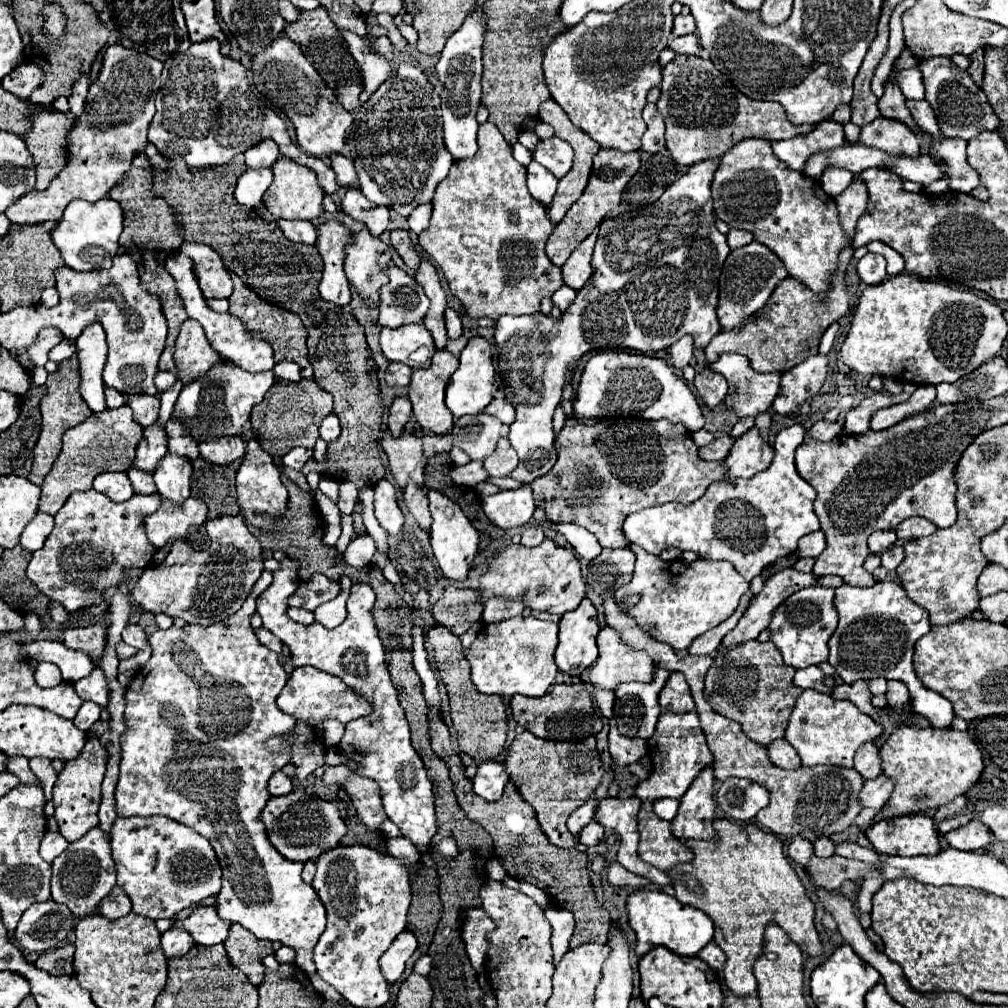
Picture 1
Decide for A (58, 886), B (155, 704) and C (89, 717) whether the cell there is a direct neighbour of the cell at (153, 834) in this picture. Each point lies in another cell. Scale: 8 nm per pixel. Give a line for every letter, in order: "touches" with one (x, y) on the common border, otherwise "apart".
A: touches (113, 859)
B: touches (190, 828)
C: apart

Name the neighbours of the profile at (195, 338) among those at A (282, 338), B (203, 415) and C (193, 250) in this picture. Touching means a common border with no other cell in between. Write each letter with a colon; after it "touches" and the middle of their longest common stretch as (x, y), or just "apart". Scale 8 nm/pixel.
A: apart
B: touches (205, 372)
C: apart

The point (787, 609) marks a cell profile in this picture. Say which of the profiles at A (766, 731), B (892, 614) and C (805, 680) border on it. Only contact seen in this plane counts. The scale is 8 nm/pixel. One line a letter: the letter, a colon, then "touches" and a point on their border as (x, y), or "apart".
A: touches (781, 655)
B: touches (833, 632)
C: touches (807, 666)

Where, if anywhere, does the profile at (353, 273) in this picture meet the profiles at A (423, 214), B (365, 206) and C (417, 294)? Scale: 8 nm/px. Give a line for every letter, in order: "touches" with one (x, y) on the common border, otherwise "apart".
A: apart
B: touches (372, 233)
C: touches (384, 285)

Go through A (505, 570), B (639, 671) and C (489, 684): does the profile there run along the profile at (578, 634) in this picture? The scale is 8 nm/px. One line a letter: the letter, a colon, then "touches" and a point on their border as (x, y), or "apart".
A: touches (573, 608)
B: touches (597, 649)
C: touches (556, 645)

